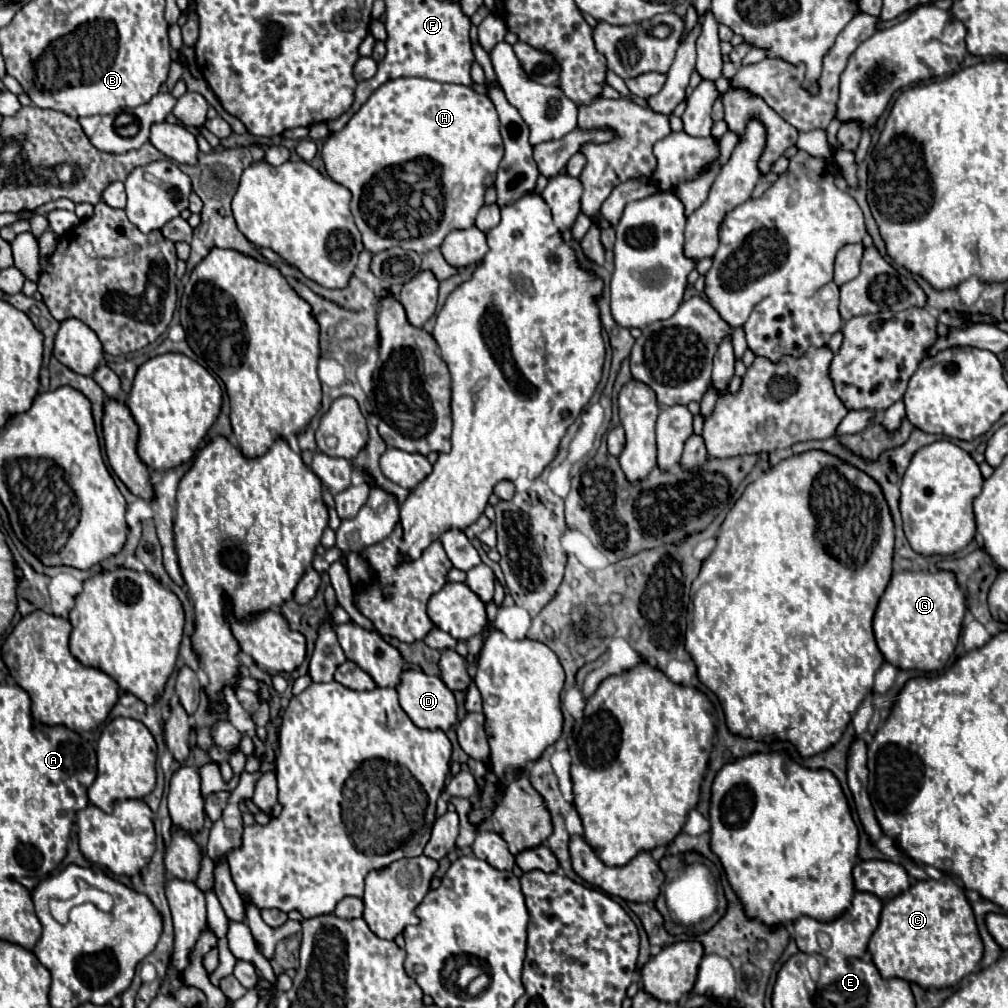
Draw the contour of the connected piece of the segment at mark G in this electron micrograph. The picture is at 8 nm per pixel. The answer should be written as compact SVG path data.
M901 571L895 573L879 599L873 631L885 661L897 669L941 671L955 651L965 615L965 597L949 571Z

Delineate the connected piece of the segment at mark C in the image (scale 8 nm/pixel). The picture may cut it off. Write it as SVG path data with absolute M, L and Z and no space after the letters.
M949 875L943 879L925 879L917 881L911 889L887 901L879 919L879 927L875 929L869 941L869 953L873 957L875 967L879 969L883 979L903 979L909 983L917 983L923 989L943 989L957 985L965 975L975 971L977 963L983 957L983 943L977 933L973 909L965 897L963 887Z

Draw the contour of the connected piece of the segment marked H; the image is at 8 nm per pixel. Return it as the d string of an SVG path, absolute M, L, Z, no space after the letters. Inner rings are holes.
M401 77L401 79L393 79L393 81L387 81L385 85L381 85L369 99L367 99L367 103L349 119L349 123L339 131L339 133L331 133L327 139L325 139L325 145L323 145L323 149L321 149L321 159L323 159L323 163L325 163L325 171L327 171L327 175L335 181L335 183L339 183L339 185L343 185L343 187L347 187L351 193L353 193L353 199L351 199L351 213L353 213L353 217L355 217L355 225L359 227L359 231L361 231L361 235L363 235L363 245L365 245L365 249L369 251L369 253L381 253L383 249L391 249L391 247L401 247L401 249L411 249L411 251L417 251L417 253L427 253L427 251L431 251L431 249L437 249L441 243L443 243L443 237L447 235L447 233L451 233L451 231L455 231L455 229L469 229L469 227L473 227L475 225L475 217L477 217L477 213L479 213L479 209L483 207L483 195L485 195L485 191L495 183L495 175L497 175L497 169L499 169L499 163L501 163L501 159L503 159L503 141L501 141L501 135L499 135L499 117L497 117L497 113L495 113L495 107L493 107L493 103L485 97L485 95L479 95L479 93L475 93L471 87L465 87L465 85L455 85L455 83L439 83L439 81L433 81L433 79L425 79L425 77ZM381 179L403 179L403 183L405 181L409 181L409 183L405 183L405 185L409 185L409 187L405 187L405 189L401 189L399 187L399 193L395 191L395 193L389 193L387 191L387 187L381 183ZM385 191L387 191L387 197L391 195L391 201L393 203L397 203L397 199L401 201L399 205L385 205ZM395 219L401 219L403 223L405 223L405 227L397 227L397 223L395 223Z

